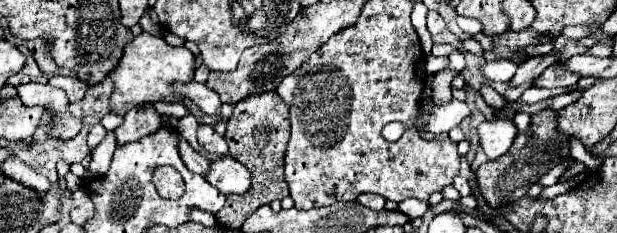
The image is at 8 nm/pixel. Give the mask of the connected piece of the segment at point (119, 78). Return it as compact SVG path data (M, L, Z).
M143 31L141 35L133 37L133 41L129 41L123 47L123 55L121 55L117 67L109 73L109 79L113 81L113 89L115 89L109 99L111 113L125 115L129 109L133 109L135 105L141 105L141 103L183 101L197 119L203 119L203 111L199 107L191 105L191 101L181 99L171 89L171 85L175 81L191 81L193 71L195 71L195 57L191 51L187 51L185 47L171 47L161 37L155 37L155 35Z

